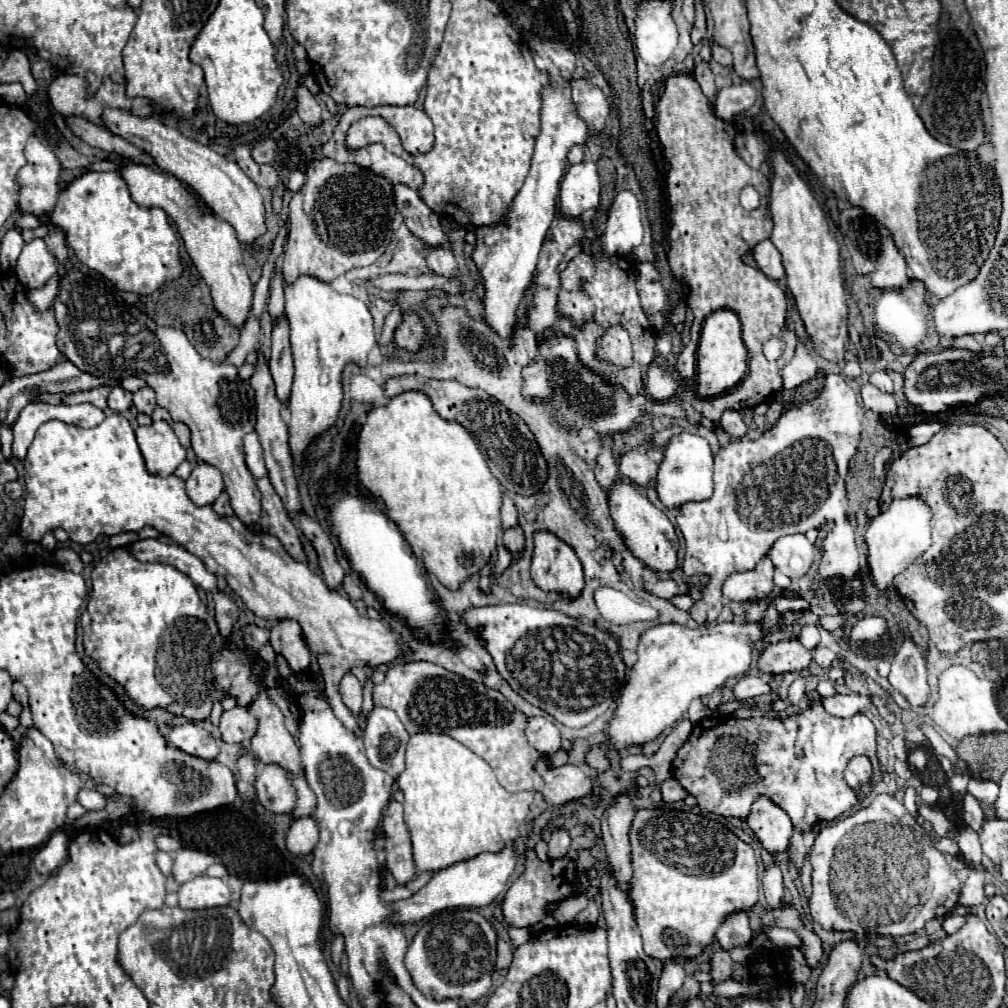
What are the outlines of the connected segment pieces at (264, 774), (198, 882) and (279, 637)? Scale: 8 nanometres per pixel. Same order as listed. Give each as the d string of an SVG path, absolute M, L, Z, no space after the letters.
M259 763L255 789L259 803L273 813L289 813L297 801L289 771L277 763Z
M195 877L181 885L179 907L183 909L213 909L229 905L229 887L223 879L215 877Z
M285 619L271 629L271 647L281 655L291 671L309 671L311 653L303 641L297 621Z

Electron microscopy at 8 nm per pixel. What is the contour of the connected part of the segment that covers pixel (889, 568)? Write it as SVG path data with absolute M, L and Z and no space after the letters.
M919 495L893 499L889 509L879 513L865 533L869 547L869 569L879 589L887 589L893 577L905 571L931 545L931 509Z

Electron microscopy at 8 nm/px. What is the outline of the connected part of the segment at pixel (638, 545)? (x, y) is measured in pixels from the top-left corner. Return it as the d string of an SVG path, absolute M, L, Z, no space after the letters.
M617 481L609 493L609 509L617 531L625 537L625 543L635 557L639 557L647 567L659 573L671 573L677 569L679 541L675 527L669 517L647 499L647 495L639 493L625 481Z

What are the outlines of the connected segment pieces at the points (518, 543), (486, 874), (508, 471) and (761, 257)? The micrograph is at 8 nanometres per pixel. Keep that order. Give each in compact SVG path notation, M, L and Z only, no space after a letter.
M517 525L517 527L511 527L503 533L503 543L505 547L511 551L511 553L519 553L525 545L525 535L523 535L523 529Z
M505 847L497 855L481 853L473 859L469 859L469 861L461 861L461 863L455 863L447 869L437 871L431 877L431 881L427 883L427 887L419 889L409 899L393 901L391 907L395 907L395 915L399 915L399 923L403 923L403 925L417 923L417 921L421 921L421 919L425 919L433 913L453 909L453 907L467 907L467 909L485 907L497 895L501 895L505 891L503 885L509 881L513 871L515 871L515 851L513 851L513 847Z
M419 375L393 377L385 385L385 395L389 399L401 395L403 391L423 391L443 419L461 423L475 437L479 451L483 453L491 473L497 477L503 489L525 497L541 493L541 487L547 481L547 463L539 451L539 445L535 443L535 435L527 429L519 415L513 413L511 417L511 411L507 411L507 407L503 407L495 397L487 395L481 389L465 387L457 381L437 381Z
M765 239L753 247L753 259L757 267L769 277L769 279L781 279L785 275L785 269L781 265L781 255L777 247Z

